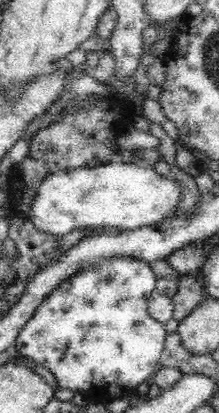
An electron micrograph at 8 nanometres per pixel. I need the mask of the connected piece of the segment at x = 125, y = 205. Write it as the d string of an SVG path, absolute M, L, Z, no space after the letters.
M109 162L96 167L83 167L72 171L61 171L49 175L39 185L32 200L27 217L38 230L61 237L75 228L118 227L123 232L143 228L150 224L172 218L178 212L181 185L174 179L165 178L153 166L142 166L137 162Z

